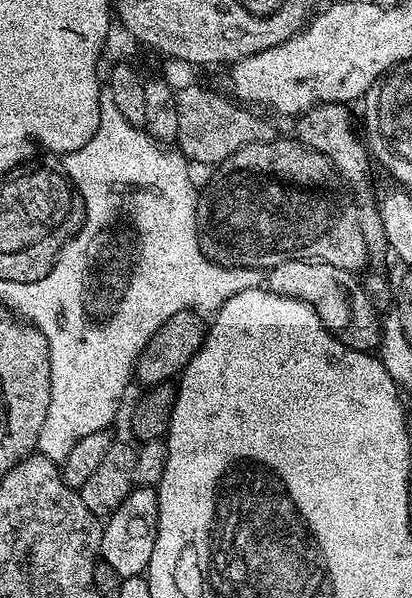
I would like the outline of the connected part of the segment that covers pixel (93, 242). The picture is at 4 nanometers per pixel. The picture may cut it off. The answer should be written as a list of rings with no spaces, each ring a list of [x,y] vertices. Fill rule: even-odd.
[[[104,96],[100,100],[100,124],[92,139],[82,148],[63,155],[62,158],[63,173],[76,187],[79,197],[84,200],[86,211],[84,226],[62,247],[56,257],[56,263],[52,265],[52,271],[46,277],[33,281],[36,290],[40,290],[40,294],[44,294],[44,310],[36,310],[36,316],[30,320],[31,325],[35,326],[37,330],[41,330],[44,327],[44,318],[48,318],[48,330],[56,330],[56,338],[44,338],[48,345],[48,359],[50,360],[50,408],[46,412],[46,424],[42,424],[38,450],[39,453],[46,455],[57,464],[63,463],[64,458],[70,456],[74,444],[78,444],[78,440],[82,440],[82,436],[90,436],[90,432],[107,430],[113,425],[112,421],[117,421],[117,411],[113,407],[112,410],[108,407],[108,398],[120,400],[125,397],[124,389],[128,386],[128,377],[129,380],[133,377],[137,358],[146,348],[147,342],[164,327],[166,320],[170,320],[175,314],[181,314],[183,310],[200,308],[196,306],[219,307],[225,300],[233,298],[238,292],[259,287],[262,282],[262,274],[259,269],[231,264],[219,266],[218,263],[211,262],[200,251],[198,190],[192,187],[192,178],[188,175],[190,163],[179,149],[163,150],[152,137],[153,135],[148,130],[128,123],[115,106],[115,100],[111,96]],[[60,326],[68,326],[68,330],[72,330],[72,334],[64,334],[64,330],[60,330]]]

